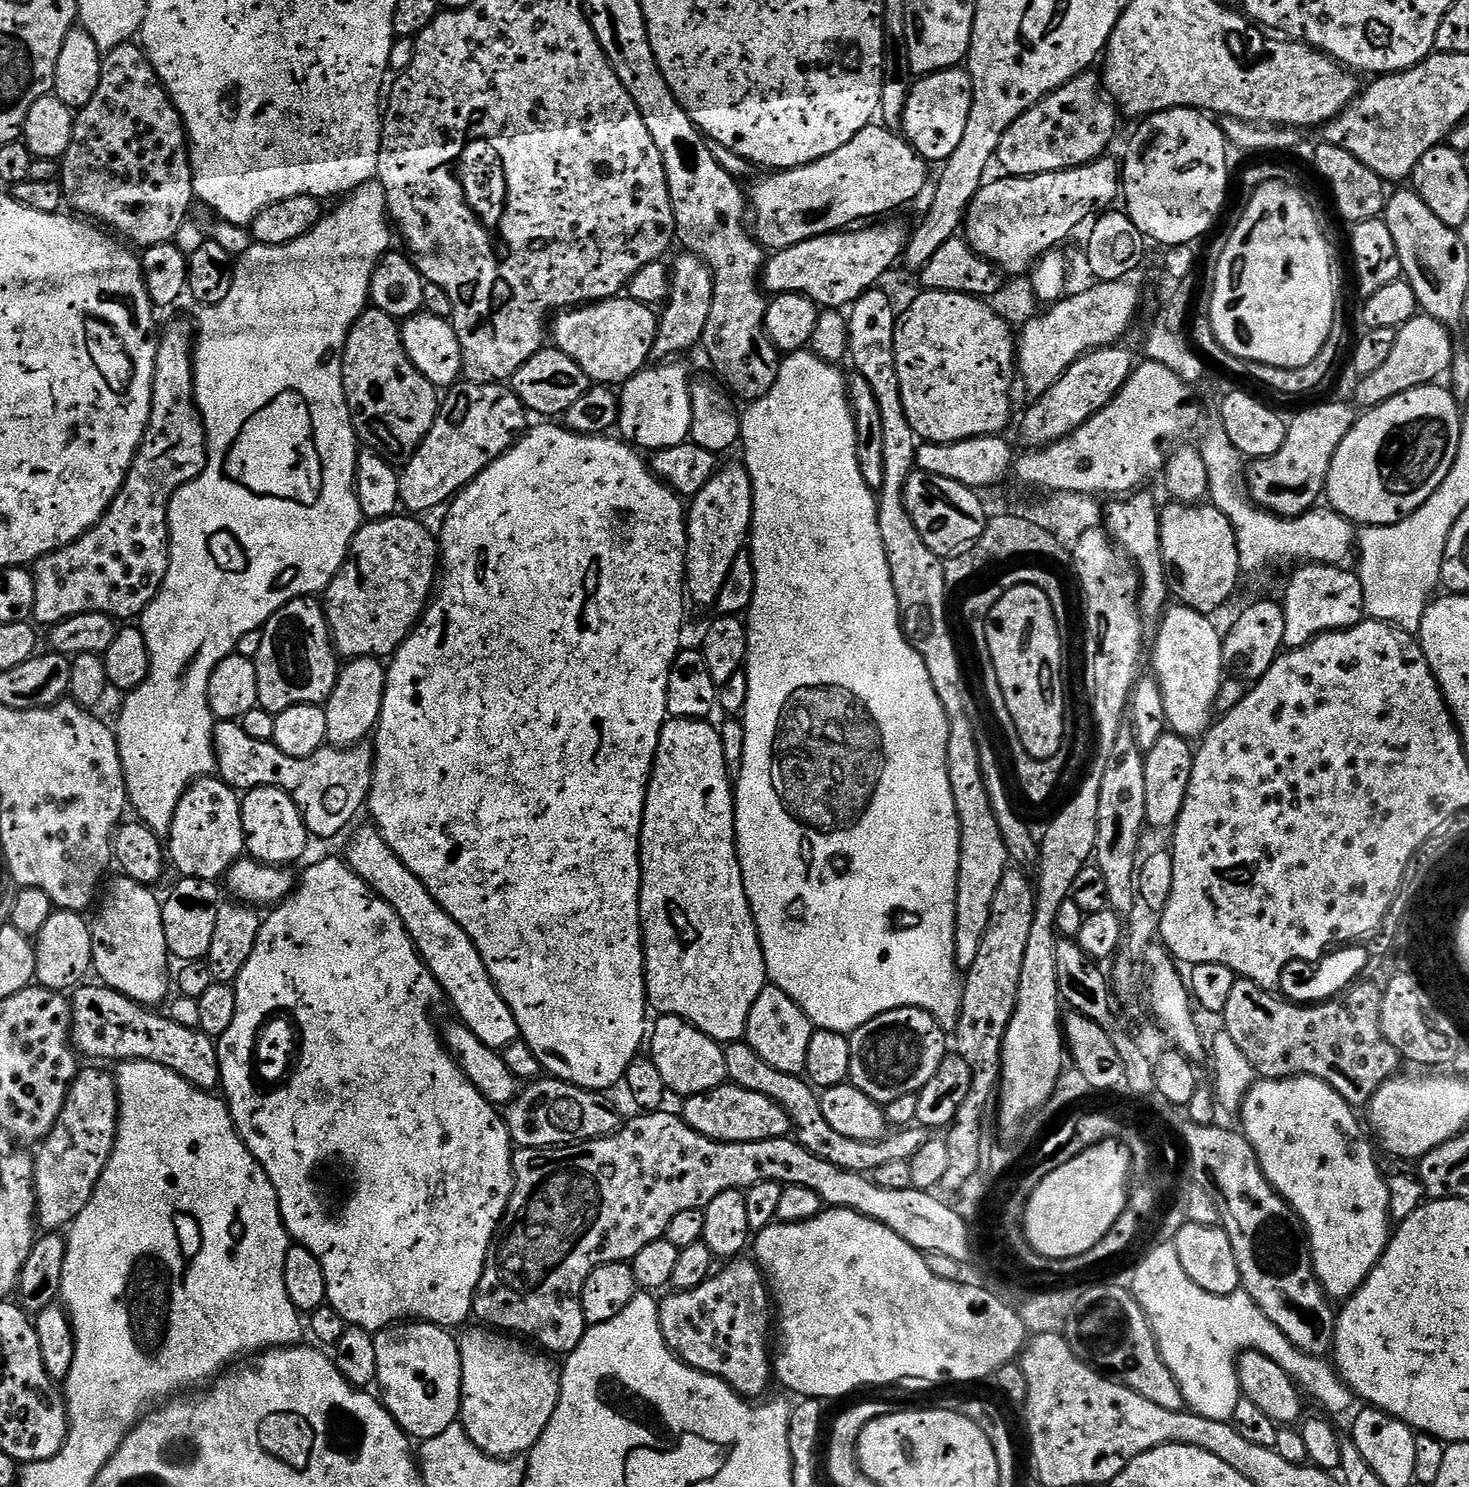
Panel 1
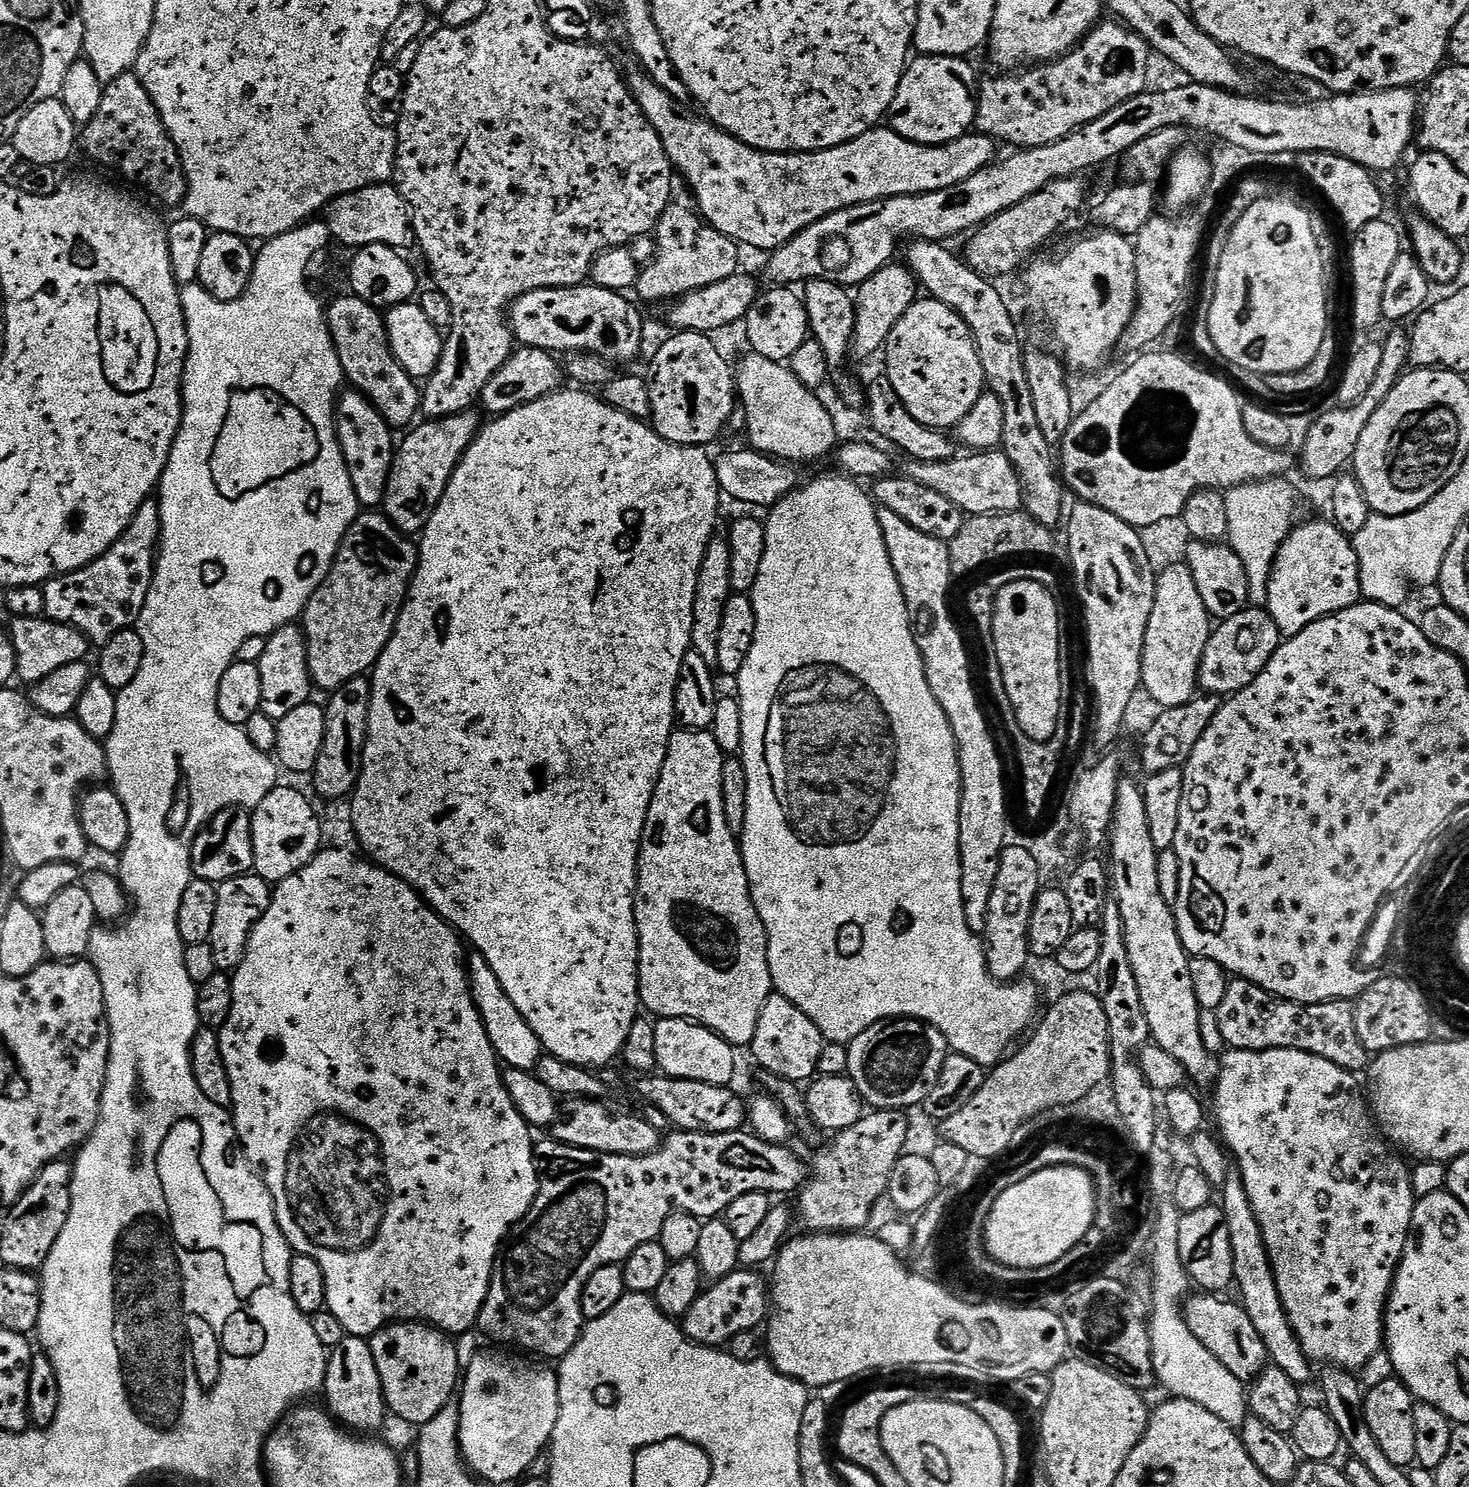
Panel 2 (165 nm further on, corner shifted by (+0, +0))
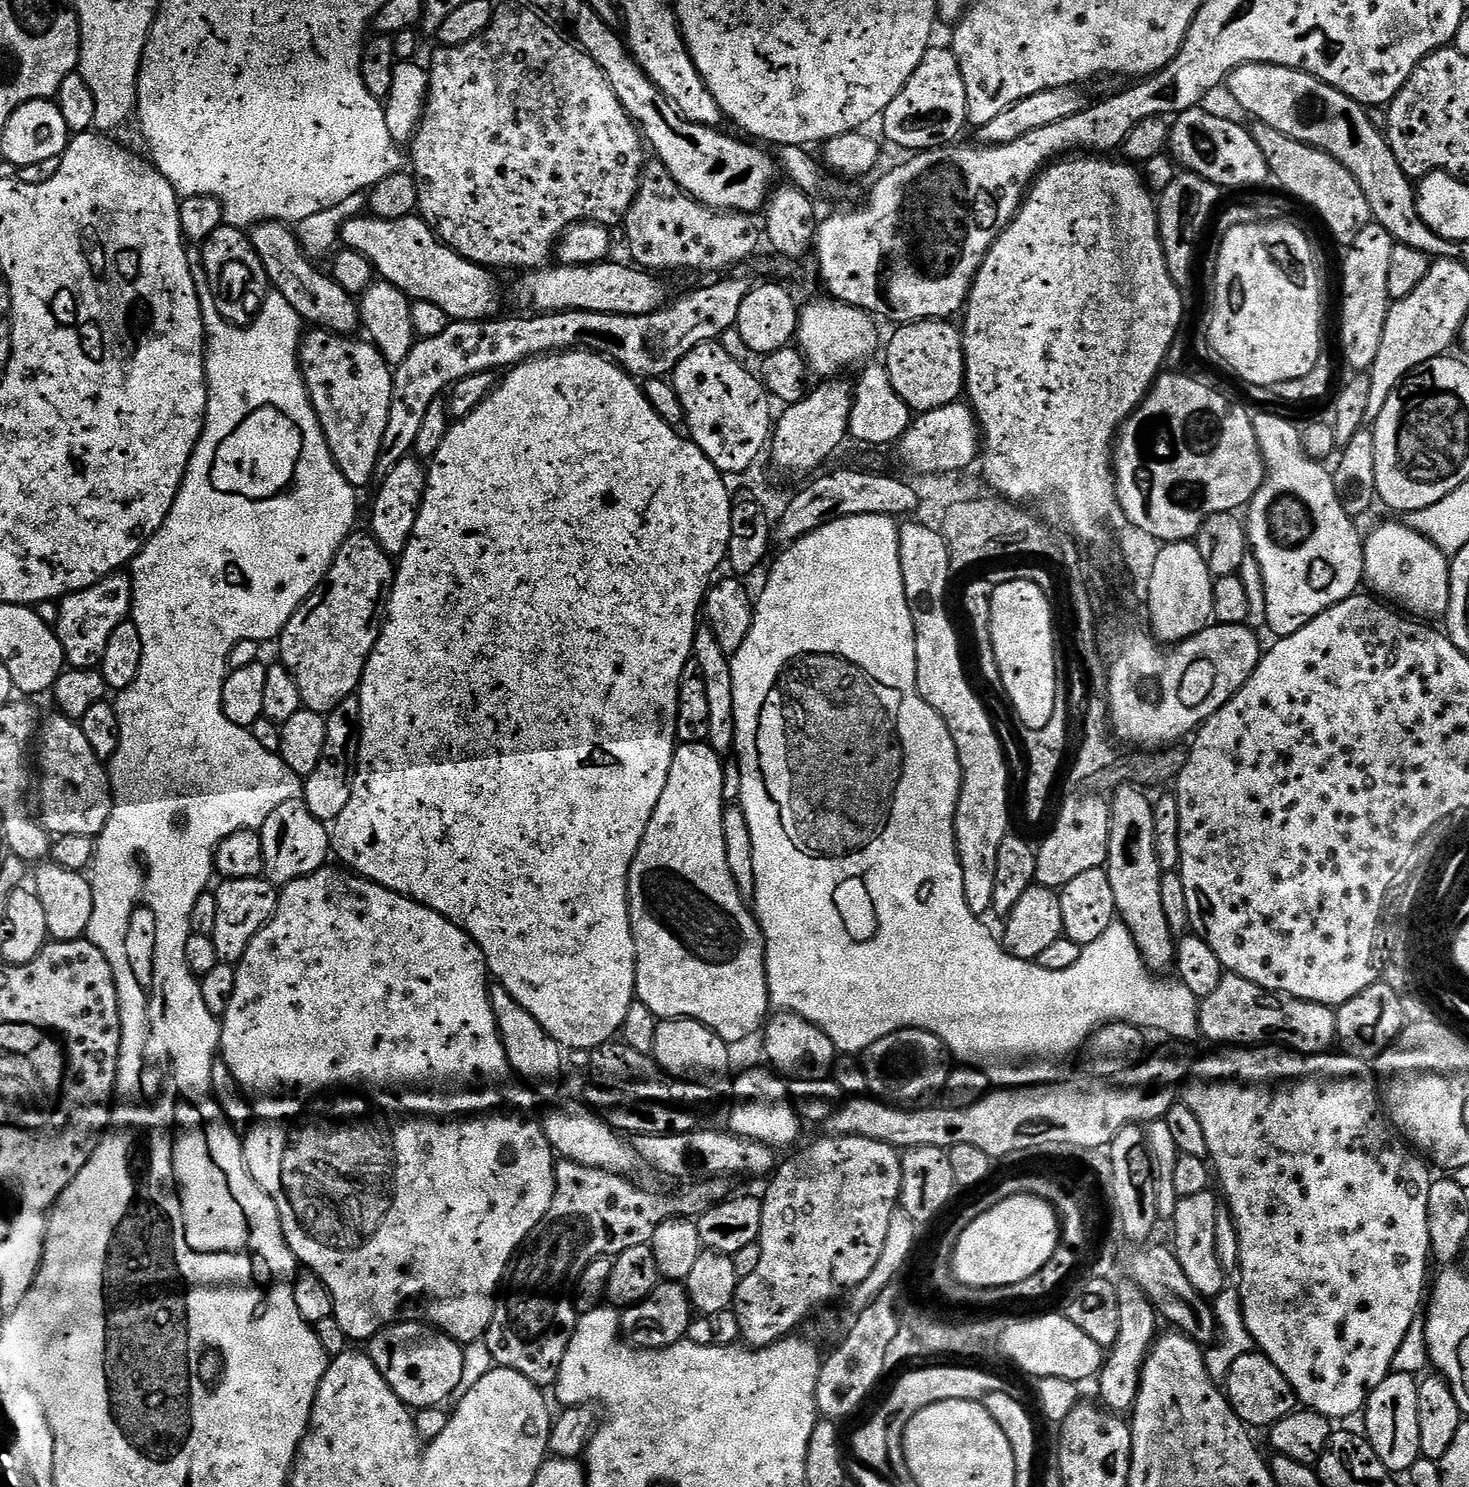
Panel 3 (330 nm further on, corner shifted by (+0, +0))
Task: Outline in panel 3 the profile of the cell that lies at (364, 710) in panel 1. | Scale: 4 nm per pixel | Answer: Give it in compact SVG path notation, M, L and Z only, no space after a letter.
M353 694L345 698L326 719L326 750L318 770L310 774L302 784L302 799L314 818L334 822L346 810L346 802L352 797L352 782L356 778L356 765L360 762L360 739L362 738L362 710L360 697Z

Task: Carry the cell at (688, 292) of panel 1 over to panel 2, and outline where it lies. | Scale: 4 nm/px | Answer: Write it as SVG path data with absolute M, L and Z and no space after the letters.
M673 202L664 211L662 218L658 218L654 233L656 257L641 267L634 289L635 295L640 295L648 304L663 305L699 288L714 286L714 282L730 278L741 267L741 245L726 234L714 230L703 216L689 208Z

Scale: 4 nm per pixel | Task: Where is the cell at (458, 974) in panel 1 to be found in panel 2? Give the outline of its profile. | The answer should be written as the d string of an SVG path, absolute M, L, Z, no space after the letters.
M473 951L467 957L466 967L468 981L472 987L474 1006L486 1026L486 1034L494 1046L497 1057L509 1068L535 1069L536 1063L540 1061L542 1055L538 1034L534 1034L534 1030L530 1030L530 1026L522 1018L522 1014L518 1014L518 1010L514 1010L514 1002L510 1002L510 998L506 998L506 990L502 990L502 982L498 982L498 974L494 974L494 970L490 970L490 962L486 962L486 958L482 958L480 952Z

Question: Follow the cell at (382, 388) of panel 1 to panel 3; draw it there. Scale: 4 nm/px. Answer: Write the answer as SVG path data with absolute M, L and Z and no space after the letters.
M262 224L251 229L250 235L256 253L262 258L262 266L266 266L269 285L280 292L294 310L298 310L301 320L325 332L336 332L339 336L351 336L357 331L355 328L361 327L357 297L342 290L327 271L319 272L308 261L311 259L302 251L300 240L289 225Z

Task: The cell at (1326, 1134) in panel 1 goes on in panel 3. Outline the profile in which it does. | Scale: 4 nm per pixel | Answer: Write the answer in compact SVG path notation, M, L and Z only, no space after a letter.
M1228 1046L1223 1050L1216 1050L1213 1056L1204 1056L1201 1060L1199 1057L1193 1063L1191 1073L1186 1081L1186 1087L1182 1092L1182 1100L1183 1103L1190 1106L1190 1110L1194 1110L1198 1123L1202 1125L1202 1130L1206 1130L1206 1146L1208 1147L1208 1156L1214 1165L1214 1176L1218 1181L1218 1188L1220 1184L1221 1189L1219 1188L1219 1191L1222 1193L1222 1196L1222 1191L1224 1191L1225 1197L1223 1196L1223 1199L1232 1212L1234 1223L1236 1223L1238 1242L1240 1243L1238 1267L1238 1275L1240 1274L1240 1309L1238 1309L1238 1312L1244 1319L1246 1330L1252 1335L1255 1347L1268 1356L1270 1362L1274 1362L1274 1366L1278 1366L1278 1370L1282 1370L1282 1374L1286 1374L1286 1382L1290 1382L1290 1386L1296 1392L1297 1401L1305 1409L1322 1414L1333 1422L1339 1422L1339 1420L1346 1419L1347 1416L1354 1415L1355 1412L1356 1415L1363 1413L1364 1405L1368 1403L1370 1393L1385 1380L1389 1372L1393 1371L1395 1364L1392 1363L1395 1362L1396 1355L1399 1354L1400 1347L1403 1346L1404 1339L1407 1338L1408 1331L1411 1330L1412 1323L1416 1320L1416 1315L1418 1315L1417 1320L1421 1315L1422 1305L1426 1300L1426 1285L1429 1283L1428 1260L1430 1261L1430 1253L1432 1251L1428 1211L1430 1210L1430 1186L1434 1179L1434 1172L1426 1163L1425 1157L1419 1151L1413 1150L1410 1147L1408 1141L1397 1131L1391 1119L1386 1115L1386 1109L1382 1103L1382 1092L1378 1087L1378 1077L1373 1065L1367 1060L1358 1059L1357 1056L1347 1054L1339 1054L1340 1056L1332 1055L1305 1056L1302 1052L1294 1052L1283 1046Z

